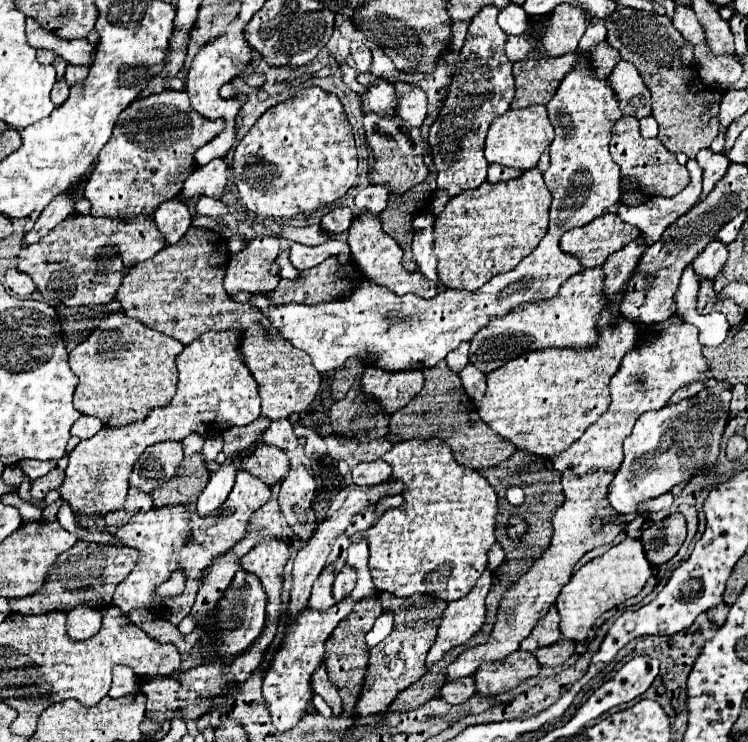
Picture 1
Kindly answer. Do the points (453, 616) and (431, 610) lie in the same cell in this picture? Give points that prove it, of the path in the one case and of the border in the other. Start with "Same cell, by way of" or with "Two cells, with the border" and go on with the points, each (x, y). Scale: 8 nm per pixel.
Two cells, with the border (428, 668), (426, 667), (426, 657), (436, 640), (447, 602)

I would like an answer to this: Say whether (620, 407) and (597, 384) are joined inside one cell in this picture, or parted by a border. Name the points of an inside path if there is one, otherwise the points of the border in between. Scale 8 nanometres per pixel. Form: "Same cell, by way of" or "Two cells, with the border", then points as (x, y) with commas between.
Two cells, with the border (586, 429), (596, 423), (608, 411), (608, 407), (612, 402), (610, 381), (620, 368), (624, 355)

